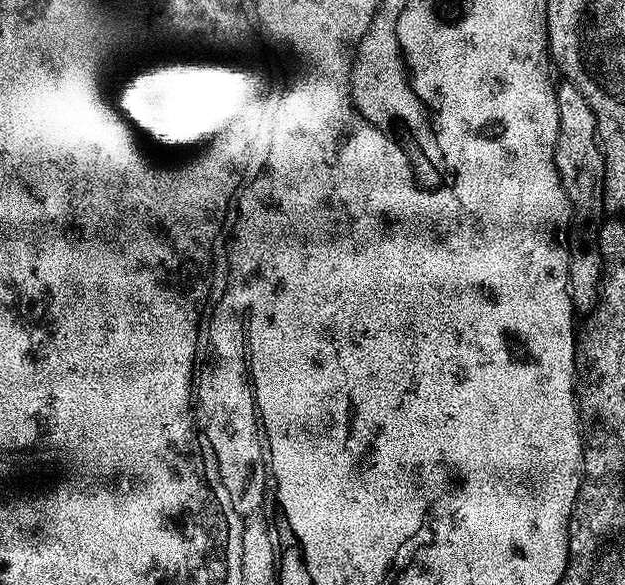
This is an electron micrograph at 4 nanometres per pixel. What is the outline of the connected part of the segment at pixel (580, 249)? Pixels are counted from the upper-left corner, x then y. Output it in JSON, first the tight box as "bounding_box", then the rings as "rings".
{"bounding_box":[555,83,605,315],"rings":[[[563,83],[556,88],[555,94],[559,108],[559,134],[555,148],[555,162],[573,214],[573,228],[569,233],[569,238],[571,237],[571,241],[569,240],[571,303],[575,307],[576,314],[590,315],[601,304],[601,282],[605,260],[598,243],[599,226],[605,217],[603,150],[599,147],[599,132],[595,126],[595,116],[589,103],[585,103],[585,97],[581,95],[581,91]]]}

